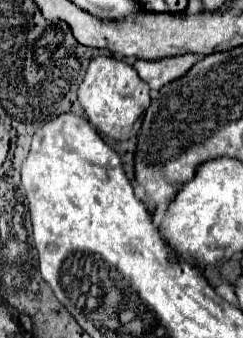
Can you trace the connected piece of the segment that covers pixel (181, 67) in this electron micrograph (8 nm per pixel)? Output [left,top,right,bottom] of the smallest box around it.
[134,53,198,89]

